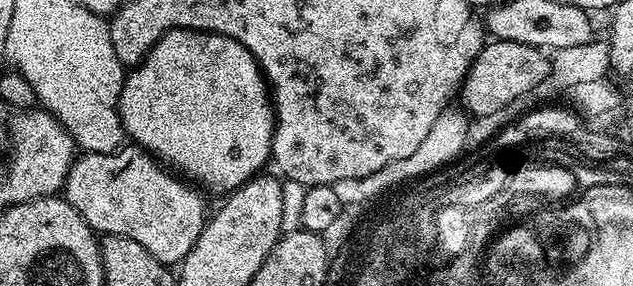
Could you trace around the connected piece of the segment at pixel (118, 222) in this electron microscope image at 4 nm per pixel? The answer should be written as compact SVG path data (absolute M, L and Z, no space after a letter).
M124 145L113 153L89 151L80 154L71 164L62 194L67 203L73 205L77 213L81 213L81 217L92 231L100 236L129 237L137 241L137 245L145 245L145 249L149 249L149 253L153 253L157 261L168 265L182 264L183 258L195 248L197 237L201 237L203 226L209 218L209 210L207 211L206 205L203 204L204 192L198 186L188 185L178 174L168 170L150 151L144 151L138 145Z

